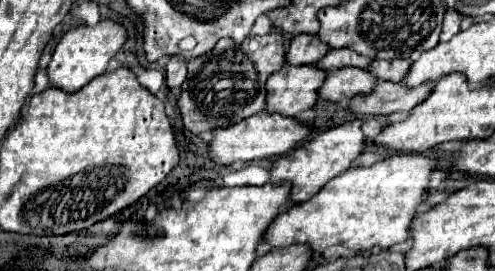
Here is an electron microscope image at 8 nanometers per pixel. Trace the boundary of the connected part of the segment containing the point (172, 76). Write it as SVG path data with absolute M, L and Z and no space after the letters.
M170 58L166 64L166 86L174 88L180 86L186 78L186 60L184 58Z

